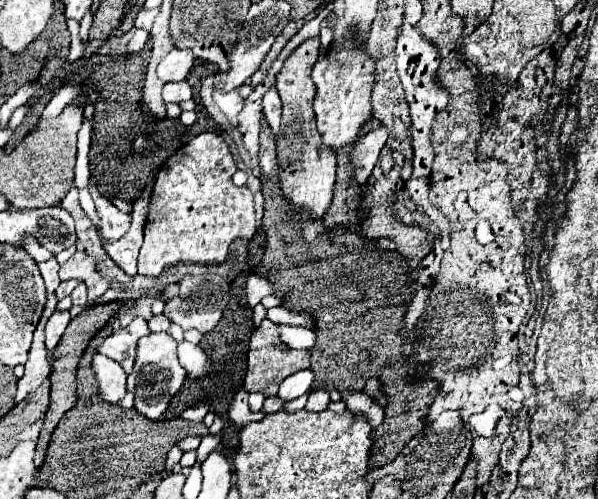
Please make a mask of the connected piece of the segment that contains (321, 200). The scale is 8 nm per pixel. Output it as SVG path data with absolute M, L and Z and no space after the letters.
M318 37L304 41L284 63L276 77L276 89L282 97L282 135L278 137L278 163L280 163L280 187L284 195L300 209L320 219L330 207L334 179L336 179L336 153L322 143L316 129L316 117L312 111L312 99L316 95L316 85L310 77L312 67L318 59L320 41Z

